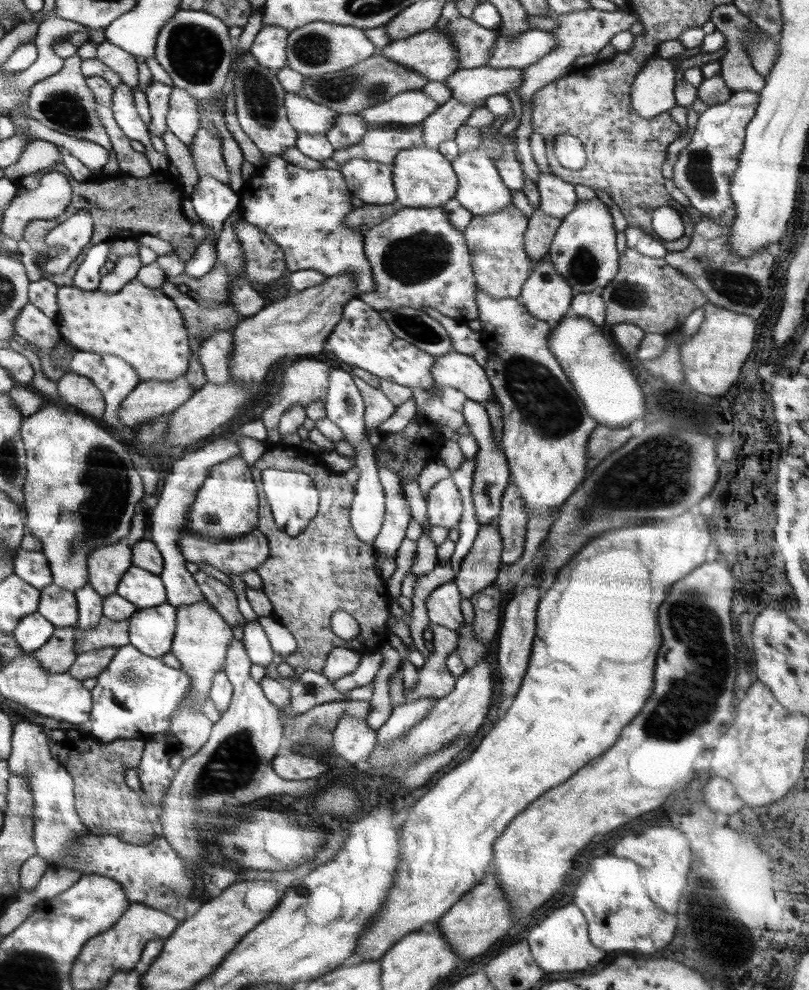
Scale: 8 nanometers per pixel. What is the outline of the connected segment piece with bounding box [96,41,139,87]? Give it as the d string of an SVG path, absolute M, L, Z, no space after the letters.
M104 41L97 45L96 58L109 66L126 86L137 86L139 82L136 57L120 46Z

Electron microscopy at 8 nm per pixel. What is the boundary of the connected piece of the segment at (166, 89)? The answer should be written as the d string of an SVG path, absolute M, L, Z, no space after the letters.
M152 79L145 88L151 112L151 122L148 124L150 135L162 137L167 131L166 117L172 87Z

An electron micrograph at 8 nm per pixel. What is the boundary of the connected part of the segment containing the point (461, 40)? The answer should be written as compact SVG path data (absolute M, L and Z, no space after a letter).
M455 2L444 4L434 27L446 31L459 54L459 68L472 69L484 66L492 56L500 33L480 26L472 18L462 16Z

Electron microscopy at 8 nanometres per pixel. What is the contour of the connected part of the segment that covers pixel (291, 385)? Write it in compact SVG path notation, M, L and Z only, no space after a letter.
M302 358L285 368L282 389L263 412L262 420L267 432L276 429L284 411L295 404L306 407L315 400L324 400L325 403L331 369L315 358Z

